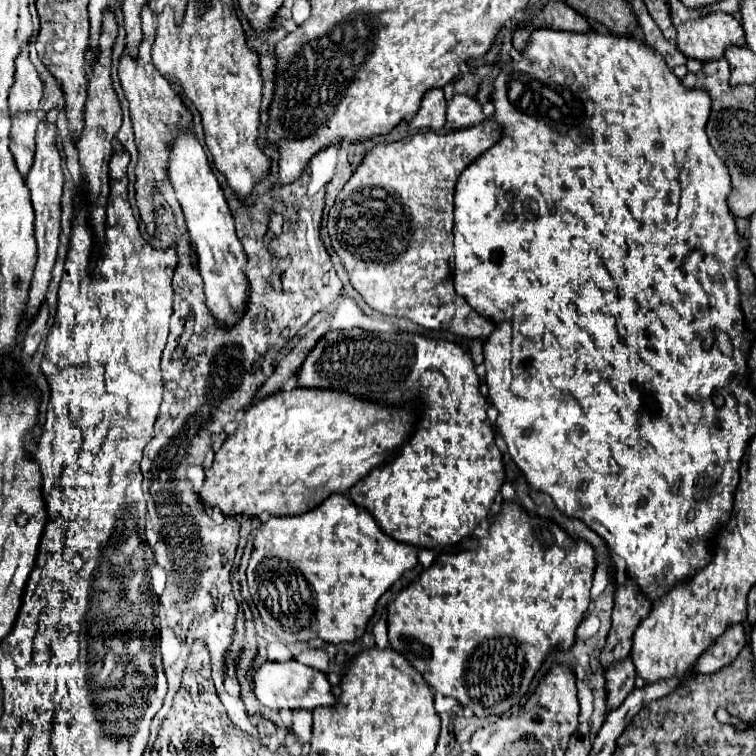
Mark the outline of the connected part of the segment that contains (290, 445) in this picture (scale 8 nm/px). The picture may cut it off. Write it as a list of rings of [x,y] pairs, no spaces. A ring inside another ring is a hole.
[[[294,388],[290,392],[276,392],[266,396],[264,400],[258,400],[256,404],[252,404],[248,408],[248,412],[244,414],[242,426],[236,430],[236,434],[228,436],[224,440],[224,444],[220,446],[220,450],[216,450],[212,466],[206,468],[206,478],[204,484],[198,492],[198,496],[202,498],[204,504],[208,504],[210,508],[218,508],[224,516],[238,516],[238,514],[246,514],[246,516],[260,516],[262,512],[268,512],[272,516],[296,516],[296,514],[304,514],[308,510],[312,510],[314,506],[320,506],[320,502],[324,502],[324,498],[328,498],[330,494],[348,494],[348,490],[360,480],[364,478],[364,474],[368,474],[372,468],[376,468],[378,464],[384,464],[392,458],[392,452],[398,450],[412,434],[414,428],[414,408],[412,406],[400,406],[400,408],[390,408],[390,406],[382,406],[382,404],[372,404],[372,402],[364,402],[358,400],[354,396],[350,396],[348,392],[336,392],[336,390],[308,390],[308,388]]]

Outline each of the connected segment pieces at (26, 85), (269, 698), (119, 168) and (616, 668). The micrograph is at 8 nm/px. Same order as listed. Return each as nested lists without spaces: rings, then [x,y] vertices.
[[[22,48],[22,52],[16,58],[16,82],[10,88],[8,96],[10,112],[18,114],[38,110],[40,98],[42,98],[42,80],[38,78],[38,72],[28,58],[28,50]]]
[[[286,660],[286,662],[264,662],[252,676],[252,686],[254,686],[254,696],[264,704],[266,708],[282,710],[282,708],[306,708],[314,710],[316,706],[330,706],[334,704],[334,694],[332,686],[326,680],[326,674],[320,670],[314,670],[310,666],[304,666],[296,660]]]
[[[120,150],[120,152],[112,154],[112,160],[110,160],[110,182],[126,178],[128,160],[130,160],[130,154],[126,150]]]
[[[624,658],[606,670],[608,708],[618,708],[624,702],[624,698],[634,690],[634,678],[636,678],[636,668],[632,666],[632,658]]]

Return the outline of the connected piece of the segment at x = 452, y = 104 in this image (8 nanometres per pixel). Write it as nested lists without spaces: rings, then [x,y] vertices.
[[[456,94],[452,100],[448,100],[446,120],[452,130],[476,126],[484,120],[482,106],[478,104],[476,98],[470,98],[466,94]]]

